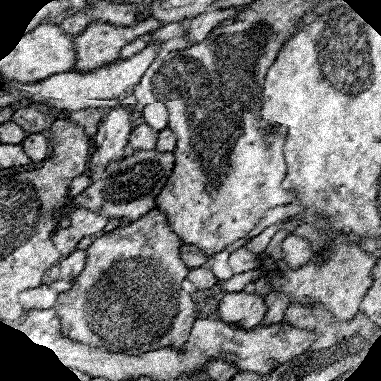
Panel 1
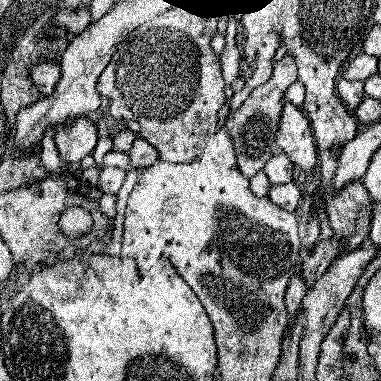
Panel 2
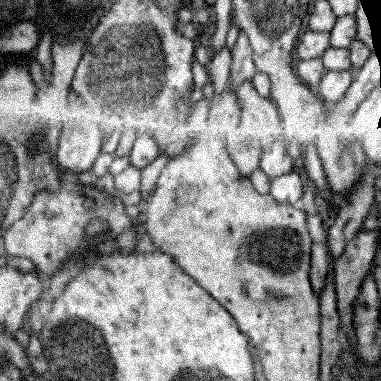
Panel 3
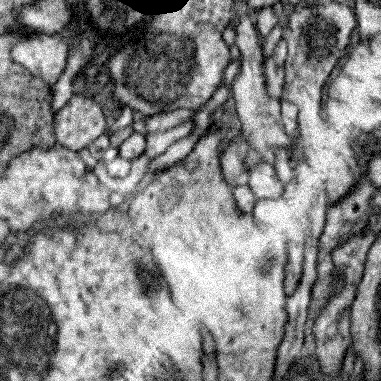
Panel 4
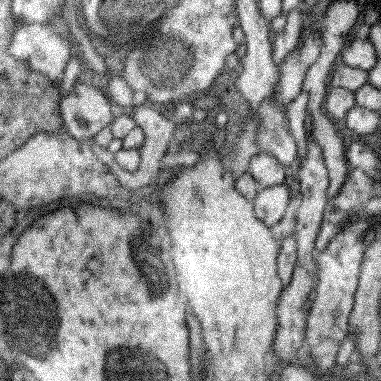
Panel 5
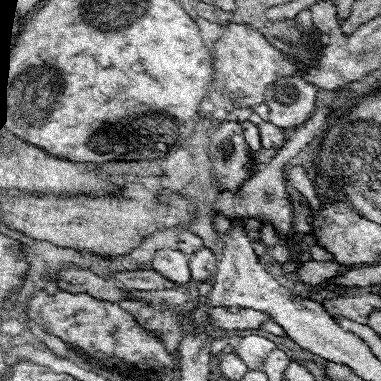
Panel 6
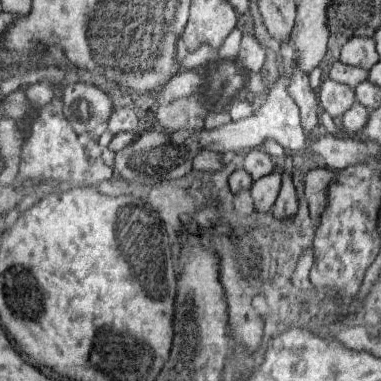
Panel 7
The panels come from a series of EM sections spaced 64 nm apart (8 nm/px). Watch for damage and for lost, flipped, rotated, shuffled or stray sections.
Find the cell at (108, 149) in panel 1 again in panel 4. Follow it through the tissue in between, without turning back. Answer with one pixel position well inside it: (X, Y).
(261, 118)

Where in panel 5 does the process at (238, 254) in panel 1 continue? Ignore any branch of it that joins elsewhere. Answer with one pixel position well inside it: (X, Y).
(130, 160)

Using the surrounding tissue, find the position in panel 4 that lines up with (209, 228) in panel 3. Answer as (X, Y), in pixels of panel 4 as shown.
(185, 236)

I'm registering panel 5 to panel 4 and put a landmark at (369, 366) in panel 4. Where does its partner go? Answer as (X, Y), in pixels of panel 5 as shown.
(363, 374)

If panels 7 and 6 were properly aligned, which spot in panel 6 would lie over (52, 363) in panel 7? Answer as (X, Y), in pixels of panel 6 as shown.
(46, 23)

